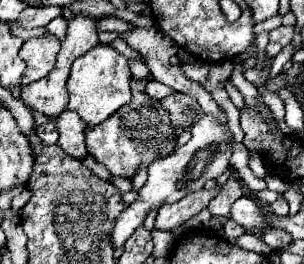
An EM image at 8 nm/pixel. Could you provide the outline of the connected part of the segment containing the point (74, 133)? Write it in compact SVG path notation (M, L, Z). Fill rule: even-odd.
M61 112L57 116L57 126L59 126L59 146L63 152L67 152L73 158L83 160L87 156L85 148L85 124L81 124L81 118L75 112Z

